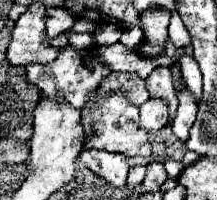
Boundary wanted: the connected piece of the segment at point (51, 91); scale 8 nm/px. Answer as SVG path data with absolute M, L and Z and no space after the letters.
M65 47L65 49L61 49L61 55L53 63L29 65L27 67L27 83L33 87L39 87L47 99L55 99L55 101L63 99L67 105L81 111L83 105L87 103L87 99L91 97L91 93L97 89L99 79L103 79L109 73L109 69L97 61L93 49L95 47L75 51L71 47Z

